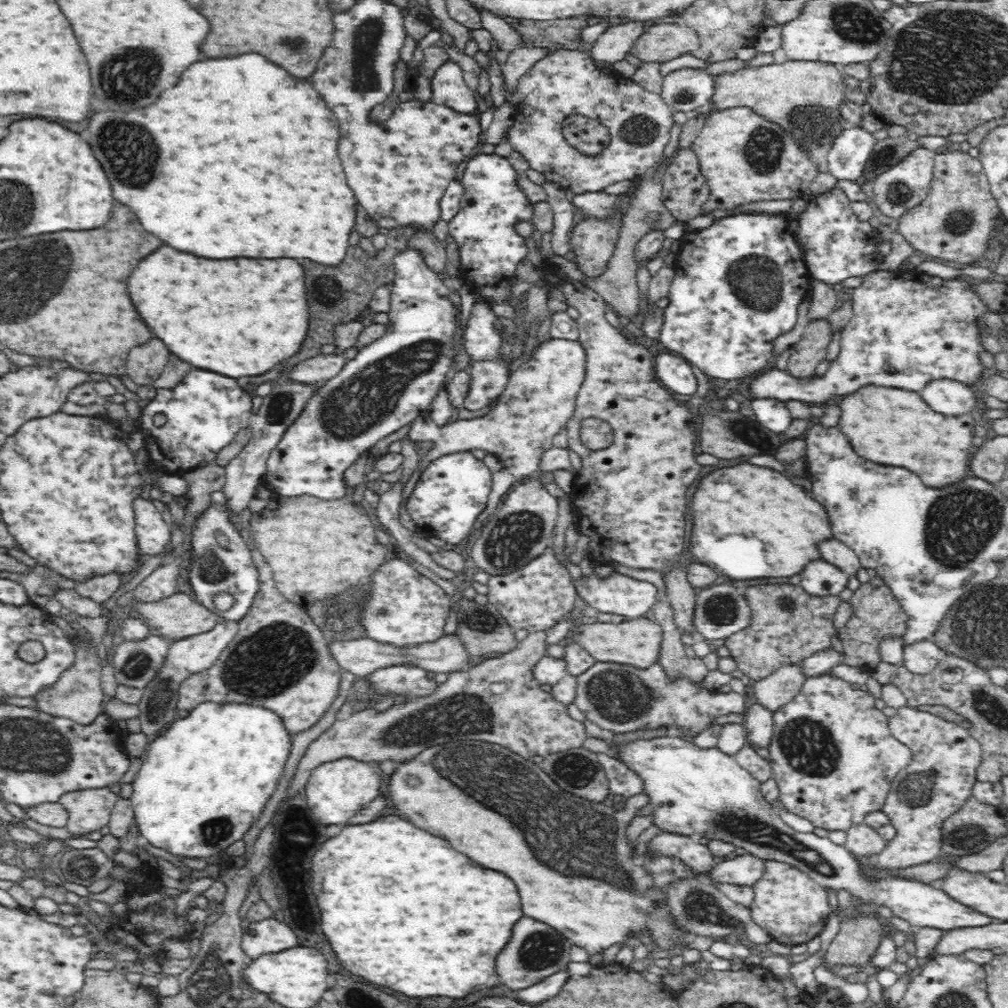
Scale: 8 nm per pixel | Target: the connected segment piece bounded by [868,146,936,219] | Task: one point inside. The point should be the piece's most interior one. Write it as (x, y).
(896, 191)

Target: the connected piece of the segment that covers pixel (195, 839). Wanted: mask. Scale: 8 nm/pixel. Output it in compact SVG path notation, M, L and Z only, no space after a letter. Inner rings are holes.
M206 701L193 708L188 716L174 720L159 734L159 737L155 738L147 746L148 754L141 759L144 762L142 768L148 768L148 770L140 770L135 777L136 784L132 784L133 792L129 799L132 803L134 816L136 816L136 824L140 828L140 834L152 846L162 848L162 850L176 856L203 859L208 856L224 856L225 849L233 842L236 842L236 840L242 839L242 836L250 830L252 823L260 816L266 801L274 794L274 790L278 786L278 780L280 780L280 774L282 774L282 768L284 768L284 764L286 764L290 754L290 746L292 746L291 736L286 731L286 727L282 726L282 720L270 709L235 702L214 703ZM138 778L150 778L150 784L140 784L142 780L138 780Z

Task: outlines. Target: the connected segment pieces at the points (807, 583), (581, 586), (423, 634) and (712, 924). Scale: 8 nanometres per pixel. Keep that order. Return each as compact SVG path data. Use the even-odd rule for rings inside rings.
M818 560L802 570L800 584L810 595L838 595L846 588L848 578L850 575L844 573L842 569L838 570L834 564Z
M615 570L606 578L598 577L595 573L589 576L583 576L575 579L577 595L582 598L586 605L596 608L598 612L606 614L620 614L628 616L629 619L638 619L644 617L644 614L654 606L658 589L656 585L642 581L634 576L626 576Z
M400 558L380 564L374 570L372 582L372 594L366 604L362 604L364 614L360 614L365 637L378 643L391 644L394 648L403 648L403 651L444 638L444 624L450 616L450 604L453 602L438 584Z
M680 878L665 889L668 911L673 922L684 932L710 936L721 939L728 934L734 934L738 940L750 940L754 944L765 944L773 940L761 926L758 926L751 917L751 910L730 900L720 889L710 882L700 878Z

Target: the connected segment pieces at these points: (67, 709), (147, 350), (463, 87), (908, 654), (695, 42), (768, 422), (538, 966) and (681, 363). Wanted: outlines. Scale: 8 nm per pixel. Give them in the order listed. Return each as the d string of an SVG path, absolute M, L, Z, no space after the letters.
M81 642L75 648L75 664L70 669L66 670L58 682L46 690L41 692L40 695L36 695L35 708L40 712L45 712L52 716L58 716L62 718L69 718L78 724L87 725L94 722L97 716L103 714L102 701L103 701L103 690L101 689L101 664L99 661L100 652L95 646L89 646L85 642Z
M154 338L130 350L126 374L138 386L152 386L153 382L162 374L168 362L168 356L170 356L170 350L166 348L166 344Z
M446 61L431 80L431 101L439 105L446 105L460 113L480 113L476 91L468 87L464 80L462 67L458 63Z
M931 639L922 640L903 649L903 665L913 674L926 675L936 669L945 655Z
M678 23L649 25L636 40L630 53L644 62L666 62L700 46L698 33L689 26Z
M764 398L752 402L752 412L756 414L756 420L770 428L772 432L784 432L792 424L792 415L786 407L786 403L781 400Z
M524 916L514 926L510 944L506 944L506 948L498 954L496 972L502 980L502 984L506 984L513 992L528 988L528 986L538 984L547 976L552 976L555 972L568 968L571 962L570 950L574 945L571 940L562 936L561 932L549 924Z
M660 353L655 357L654 370L657 379L672 393L694 394L697 379L691 363L678 354Z

